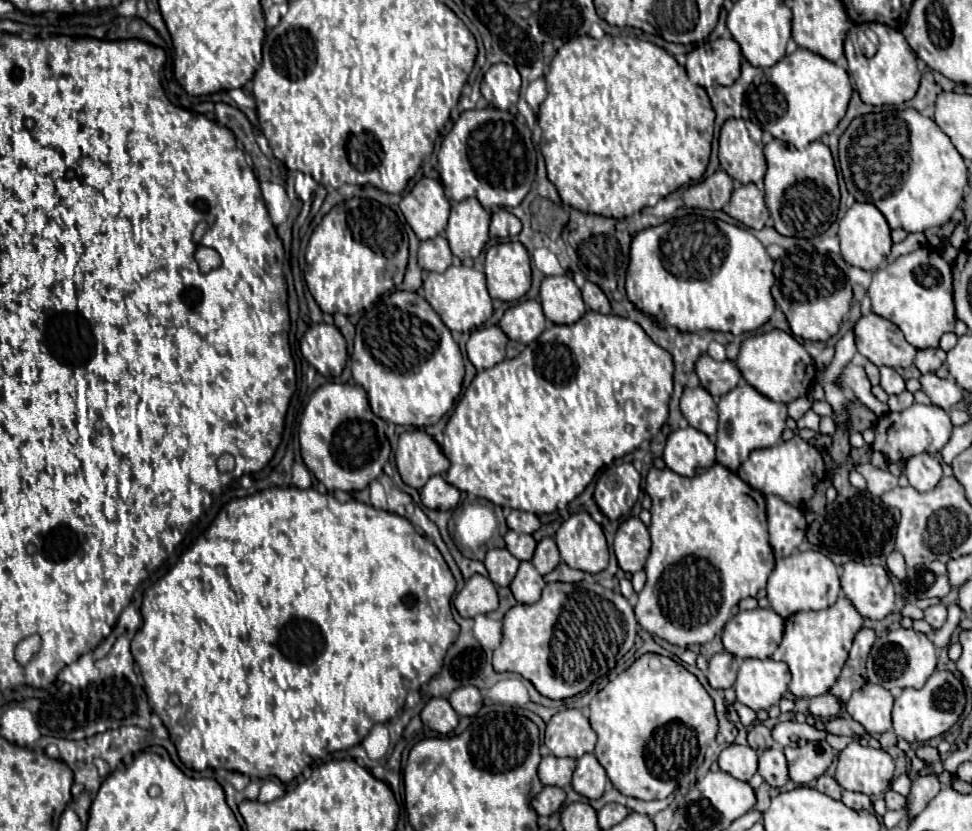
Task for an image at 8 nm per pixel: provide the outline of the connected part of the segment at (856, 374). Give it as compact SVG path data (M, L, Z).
M849 364L841 376L841 388L843 390L851 390L853 396L857 396L871 412L875 412L877 416L885 416L889 412L887 404L879 402L875 398L875 394L871 392L871 384L865 376L865 370L861 366L855 366L855 364Z

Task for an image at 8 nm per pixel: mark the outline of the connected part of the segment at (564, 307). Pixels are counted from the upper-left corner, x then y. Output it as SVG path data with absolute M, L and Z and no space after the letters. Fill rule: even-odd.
M569 274L545 278L541 282L539 300L545 318L553 324L573 324L587 312L581 290L575 286Z

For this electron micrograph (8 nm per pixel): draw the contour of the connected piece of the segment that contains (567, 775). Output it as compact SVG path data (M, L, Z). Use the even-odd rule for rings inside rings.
M545 756L539 764L539 780L545 786L559 786L563 790L571 790L571 776L575 772L573 758L557 758Z

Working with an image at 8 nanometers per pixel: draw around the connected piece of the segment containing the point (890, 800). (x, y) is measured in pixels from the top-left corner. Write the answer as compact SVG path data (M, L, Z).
M895 790L885 792L885 802L887 802L887 810L903 810L907 804L907 800L901 794L897 794Z

